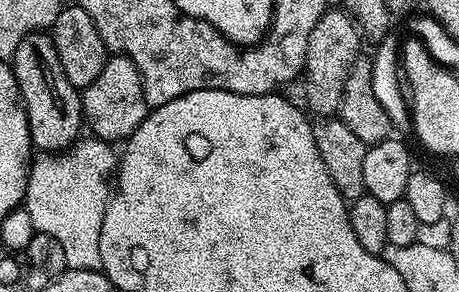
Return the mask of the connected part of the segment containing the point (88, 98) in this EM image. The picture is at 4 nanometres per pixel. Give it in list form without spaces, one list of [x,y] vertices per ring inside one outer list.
[[[113,54],[106,61],[106,65],[102,65],[102,73],[98,73],[98,77],[94,77],[94,81],[90,81],[90,85],[83,88],[82,106],[87,130],[89,127],[92,130],[89,132],[95,138],[113,145],[127,141],[134,133],[134,129],[142,125],[150,110],[144,96],[138,65],[134,65],[134,61],[130,61],[125,55]]]

